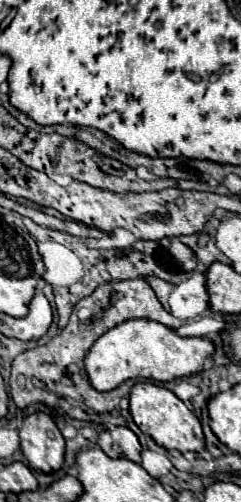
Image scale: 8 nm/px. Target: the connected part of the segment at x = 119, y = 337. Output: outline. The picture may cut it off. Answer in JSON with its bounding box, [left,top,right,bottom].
[84,319,214,391]

